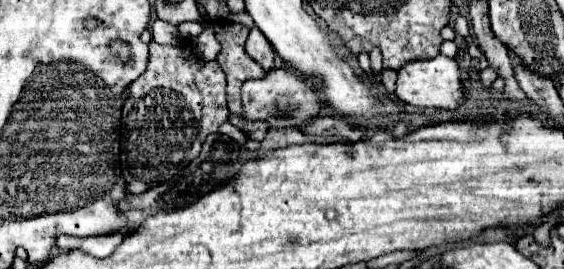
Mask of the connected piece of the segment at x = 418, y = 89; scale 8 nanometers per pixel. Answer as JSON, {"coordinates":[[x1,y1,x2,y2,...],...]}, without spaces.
{"coordinates":[[436,55,432,59,414,59,404,63,402,69,398,69,396,97,414,107,444,107,444,109,458,107,464,99,460,91,458,63,444,55]]}

